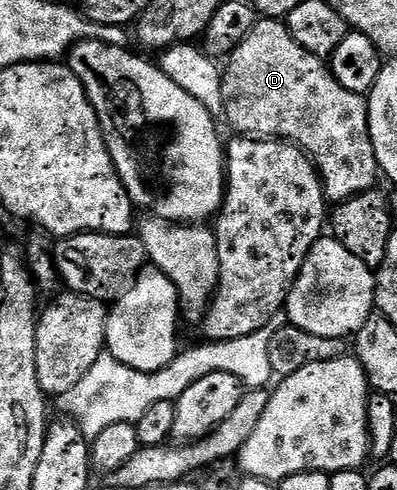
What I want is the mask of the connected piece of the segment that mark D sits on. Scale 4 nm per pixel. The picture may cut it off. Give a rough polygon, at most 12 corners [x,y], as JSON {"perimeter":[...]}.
{"perimeter":[[257,19],[222,68],[233,133],[296,145],[325,201],[377,187],[367,99]]}

